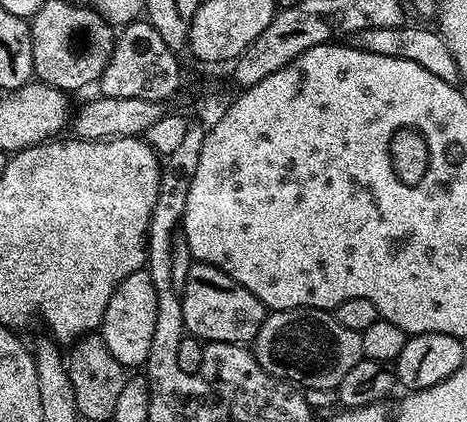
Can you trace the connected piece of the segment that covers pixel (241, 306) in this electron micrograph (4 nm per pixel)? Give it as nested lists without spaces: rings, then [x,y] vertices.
[[[194,263],[188,271],[180,296],[185,332],[203,343],[223,341],[237,345],[253,342],[268,316],[266,306],[256,299],[256,295],[252,295],[252,291],[211,265]]]

